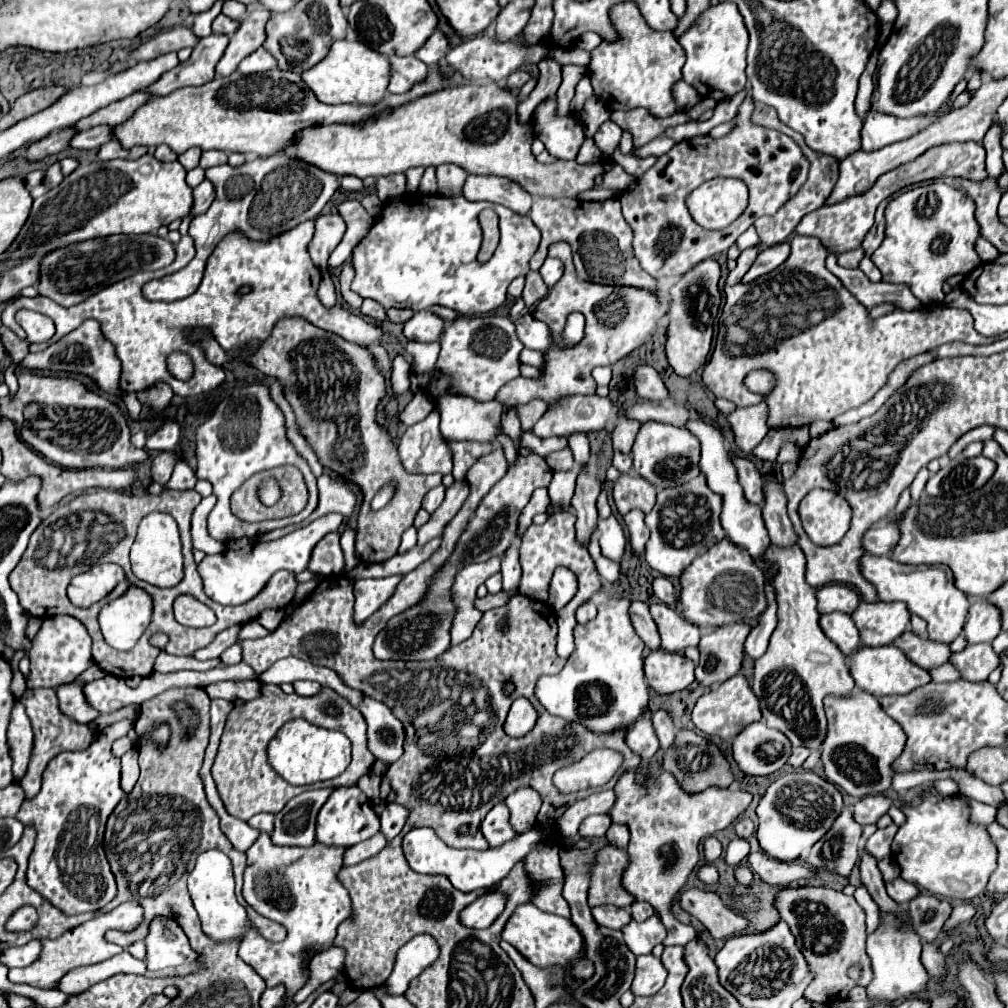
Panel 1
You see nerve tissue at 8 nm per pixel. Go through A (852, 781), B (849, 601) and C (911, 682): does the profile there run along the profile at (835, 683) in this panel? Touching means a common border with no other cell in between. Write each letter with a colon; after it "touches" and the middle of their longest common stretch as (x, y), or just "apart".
A: touches (825, 712)
B: touches (816, 602)
C: touches (850, 673)

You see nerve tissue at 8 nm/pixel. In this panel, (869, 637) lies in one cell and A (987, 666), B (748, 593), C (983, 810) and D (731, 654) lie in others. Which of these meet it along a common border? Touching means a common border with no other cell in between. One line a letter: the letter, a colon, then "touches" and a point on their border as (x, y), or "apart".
A: apart
B: apart
C: apart
D: apart

